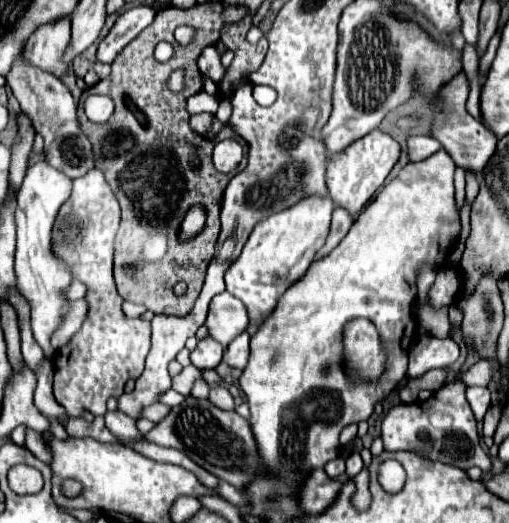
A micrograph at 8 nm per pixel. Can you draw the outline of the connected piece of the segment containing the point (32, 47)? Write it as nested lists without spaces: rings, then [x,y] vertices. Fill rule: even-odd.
[[[59,17],[53,23],[43,23],[35,29],[35,33],[31,33],[25,45],[25,57],[33,65],[59,77],[67,69],[61,57],[63,57],[63,51],[69,39],[71,39],[71,19],[69,17],[67,19]]]

